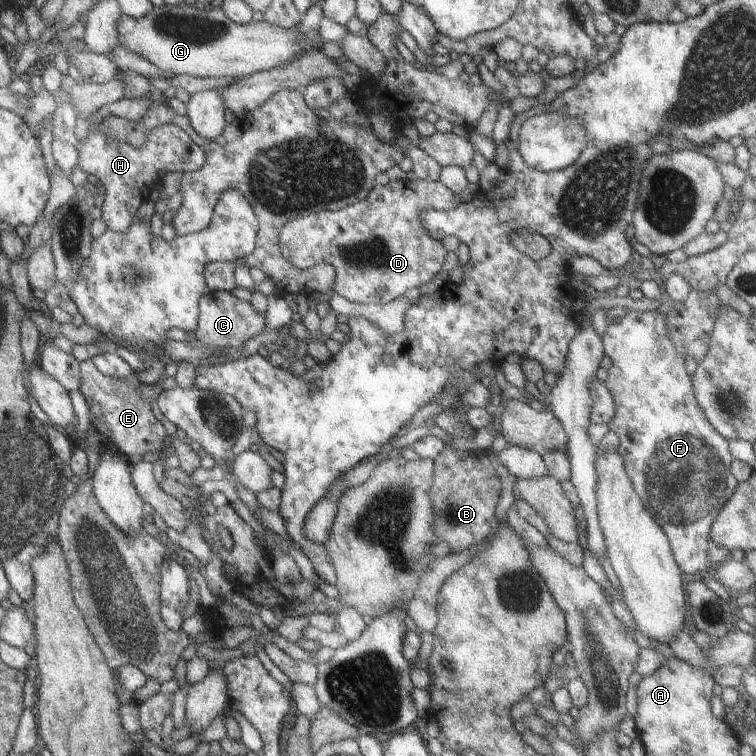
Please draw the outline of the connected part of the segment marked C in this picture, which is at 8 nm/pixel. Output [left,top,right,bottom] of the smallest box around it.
[195,291,265,348]

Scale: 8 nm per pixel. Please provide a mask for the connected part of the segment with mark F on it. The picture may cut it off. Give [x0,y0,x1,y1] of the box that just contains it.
[599,306,737,575]

